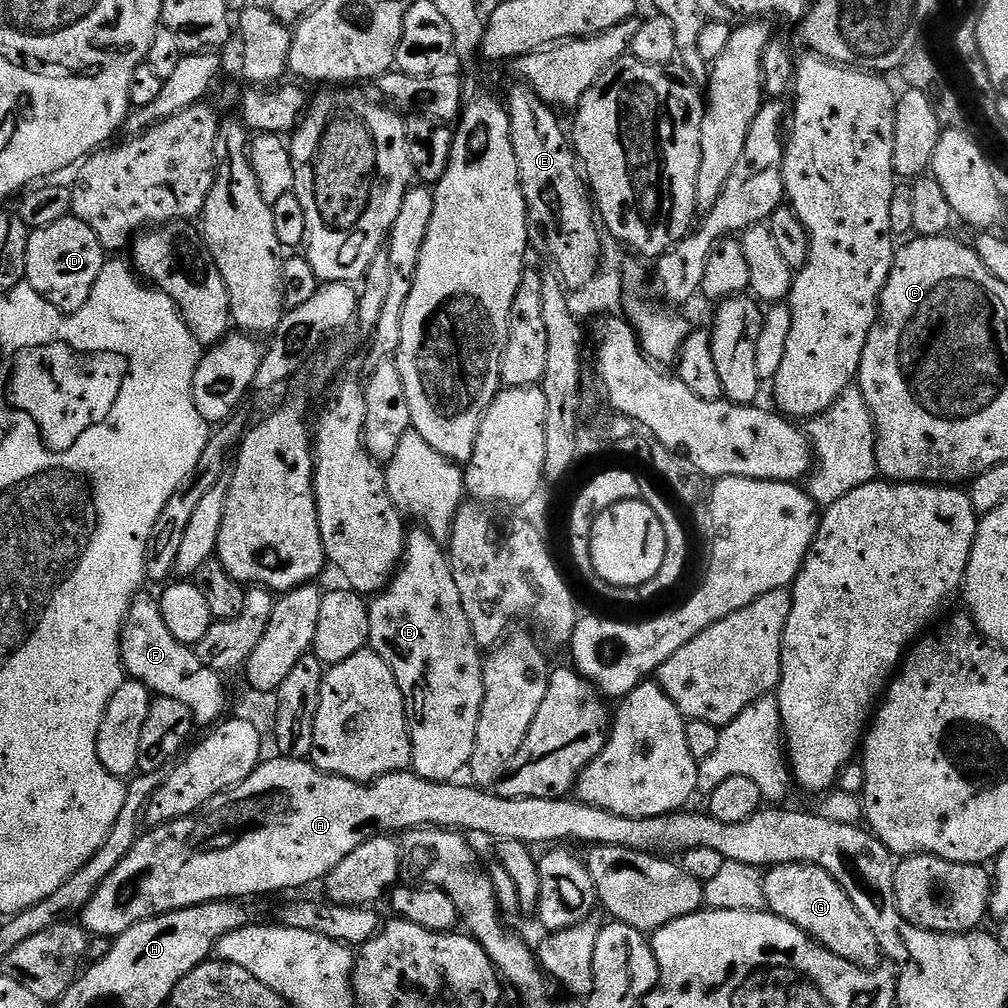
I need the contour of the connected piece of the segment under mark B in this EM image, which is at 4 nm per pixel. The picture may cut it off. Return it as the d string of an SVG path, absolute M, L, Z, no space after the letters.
M423 530L407 533L404 555L396 575L383 592L371 597L368 613L368 643L372 651L380 655L382 662L394 670L402 690L408 733L412 739L411 771L423 780L455 781L459 777L456 775L467 769L474 754L474 738L484 701L484 662L481 649L477 648L476 639L472 637L466 610L462 610L462 598L458 594L445 549L436 537Z

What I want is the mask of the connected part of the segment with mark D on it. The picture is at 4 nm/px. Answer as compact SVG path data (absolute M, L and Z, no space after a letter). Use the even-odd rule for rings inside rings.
M69 214L54 222L54 226L35 229L29 235L24 280L59 312L77 312L86 306L105 259L106 250L98 242L98 234L86 222Z

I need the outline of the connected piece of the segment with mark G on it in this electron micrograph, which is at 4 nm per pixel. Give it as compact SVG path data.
M777 864L763 873L767 911L778 918L798 926L808 937L833 952L838 958L850 962L867 972L876 972L880 960L885 959L870 926L862 922L862 914L854 910L854 902L846 898L846 890L813 864Z

